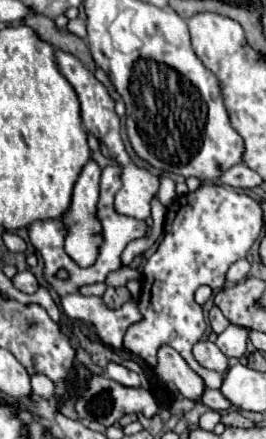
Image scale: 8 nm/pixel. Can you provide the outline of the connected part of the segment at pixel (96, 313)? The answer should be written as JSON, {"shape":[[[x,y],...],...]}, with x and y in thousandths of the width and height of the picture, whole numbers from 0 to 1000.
{"shape":[[[259,667],[229,677],[229,704],[274,727],[342,731],[380,777],[429,797],[459,795],[470,745],[530,727],[530,718],[515,718],[515,681],[477,686],[440,708],[417,708],[395,699],[380,677],[312,677],[297,667]]]}

